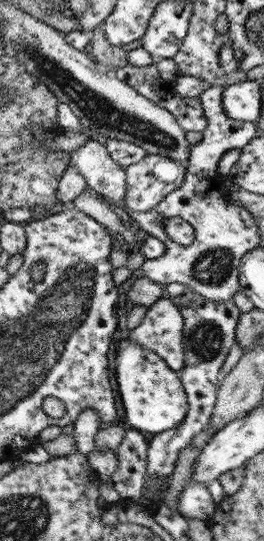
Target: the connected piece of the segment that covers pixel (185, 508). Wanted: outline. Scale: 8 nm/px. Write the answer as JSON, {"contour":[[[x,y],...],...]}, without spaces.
{"contour":[[[187,478],[187,485],[179,494],[178,507],[179,513],[186,519],[203,519],[208,521],[215,512],[216,502],[206,485],[197,484]]]}

